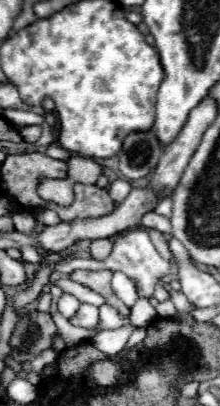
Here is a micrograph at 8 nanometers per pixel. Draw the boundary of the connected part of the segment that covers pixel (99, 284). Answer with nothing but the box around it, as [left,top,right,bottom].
[70,270,130,314]

